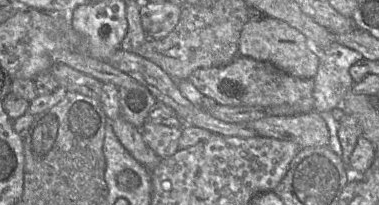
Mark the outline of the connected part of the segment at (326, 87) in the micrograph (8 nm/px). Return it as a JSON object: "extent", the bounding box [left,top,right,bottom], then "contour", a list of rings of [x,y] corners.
{"extent":[313,42,363,111],"contour":[[[338,42],[318,54],[319,66],[313,78],[314,111],[331,111],[341,107],[344,95],[354,84],[349,68],[363,56]]]}

